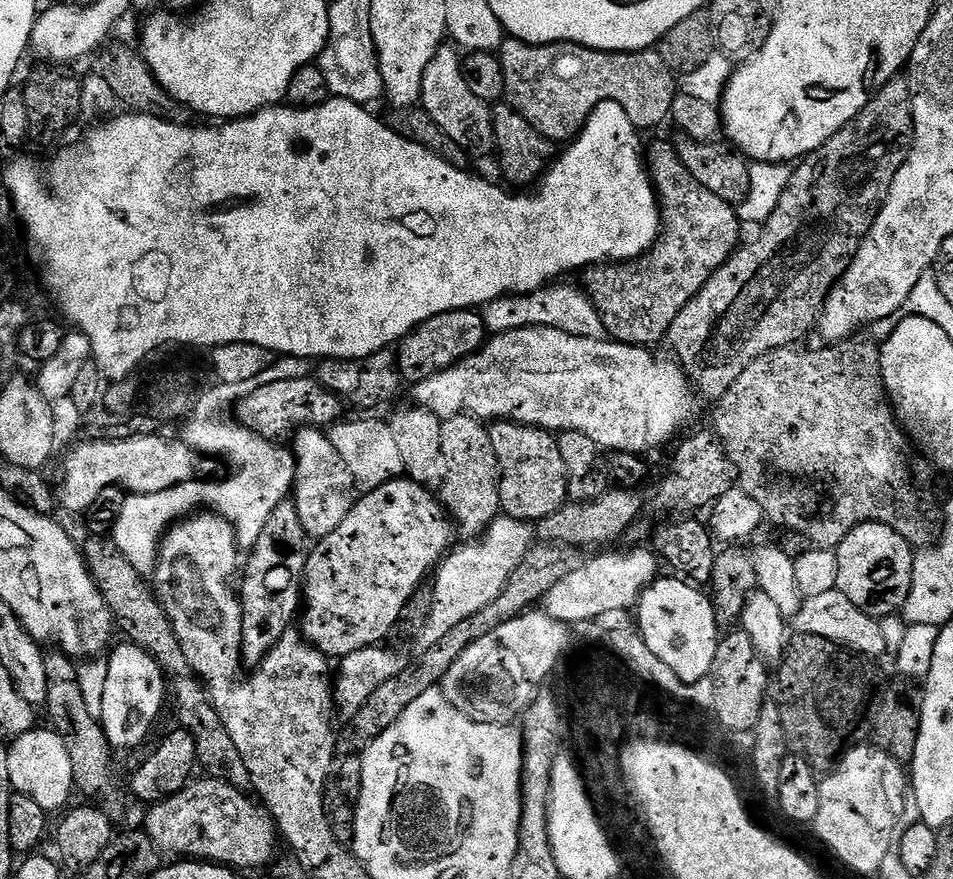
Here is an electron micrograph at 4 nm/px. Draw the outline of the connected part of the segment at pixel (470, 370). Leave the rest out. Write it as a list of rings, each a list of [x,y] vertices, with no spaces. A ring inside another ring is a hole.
[[[524,328],[512,329],[509,332],[501,332],[493,335],[491,339],[485,343],[480,351],[475,352],[473,356],[467,356],[461,360],[459,364],[453,368],[442,370],[438,374],[434,374],[430,378],[419,381],[415,385],[416,400],[415,403],[421,408],[434,413],[434,415],[447,418],[449,416],[458,416],[467,414],[475,416],[481,422],[515,422],[518,424],[526,424],[534,428],[543,428],[551,430],[553,433],[560,432],[581,432],[581,437],[587,438],[595,447],[601,450],[609,448],[612,454],[641,454],[640,452],[648,452],[651,448],[660,448],[688,419],[692,416],[692,400],[689,397],[690,382],[684,375],[683,369],[679,363],[673,362],[671,359],[659,360],[655,356],[655,351],[649,350],[644,346],[635,344],[621,344],[613,342],[611,339],[591,340],[588,336],[578,336],[573,333],[562,333],[559,329],[552,328]]]

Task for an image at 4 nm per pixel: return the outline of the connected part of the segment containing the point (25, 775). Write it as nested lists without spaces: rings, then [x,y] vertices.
[[[40,727],[23,732],[9,743],[10,782],[19,795],[34,798],[44,812],[55,814],[59,808],[67,809],[68,799],[74,796],[74,766],[70,766],[70,753],[60,735],[51,727]]]

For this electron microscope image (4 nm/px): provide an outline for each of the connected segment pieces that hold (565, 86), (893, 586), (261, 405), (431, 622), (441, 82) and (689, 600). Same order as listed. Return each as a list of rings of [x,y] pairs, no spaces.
[[[505,39],[498,49],[502,74],[505,78],[506,100],[511,107],[530,122],[537,132],[553,142],[571,141],[584,129],[590,114],[602,102],[613,100],[620,104],[630,122],[638,130],[656,128],[672,115],[672,103],[678,94],[677,77],[662,62],[659,51],[599,52],[580,44],[527,44],[525,40]]]
[[[860,524],[834,549],[838,562],[839,592],[867,616],[879,622],[885,616],[897,615],[907,602],[914,574],[913,545],[885,524]]]
[[[301,374],[292,380],[269,379],[269,384],[257,383],[246,396],[240,397],[235,405],[235,419],[241,428],[250,428],[265,440],[275,441],[275,436],[283,432],[291,433],[301,426],[309,428],[327,429],[337,423],[344,415],[345,405],[339,396],[335,396],[330,389],[325,388],[319,380]]]
[[[501,514],[479,538],[464,542],[457,552],[449,551],[434,572],[436,589],[432,592],[432,609],[428,612],[428,625],[416,640],[417,649],[433,648],[458,626],[458,622],[468,620],[478,614],[478,610],[490,606],[490,602],[502,594],[510,574],[514,574],[533,544],[533,529],[525,521]]]
[[[436,58],[429,65],[427,75],[424,77],[422,107],[433,122],[468,154],[477,152],[478,155],[484,156],[488,151],[490,153],[493,151],[496,142],[496,135],[492,129],[493,109],[470,92],[469,86],[464,81],[463,71],[452,72],[450,61]]]
[[[657,578],[652,581],[649,588],[640,595],[638,609],[640,608],[640,624],[638,631],[644,637],[646,646],[650,648],[662,660],[666,662],[670,670],[676,675],[676,680],[681,685],[693,686],[703,681],[711,673],[714,654],[718,643],[716,628],[718,621],[716,612],[712,609],[712,601],[707,595],[704,596],[699,587],[693,586],[683,578],[672,578],[676,580],[663,580]]]

